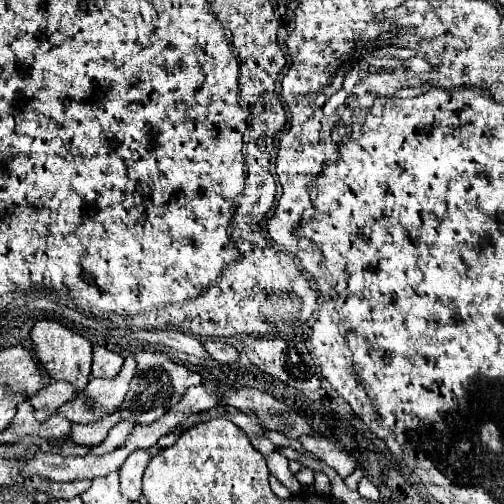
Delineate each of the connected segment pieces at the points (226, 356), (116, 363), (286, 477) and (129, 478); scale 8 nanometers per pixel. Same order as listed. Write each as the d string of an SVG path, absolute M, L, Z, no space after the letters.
M206 341L204 349L212 355L212 359L228 365L228 363L236 363L238 361L238 351L224 341Z
M94 347L94 359L92 359L92 377L100 379L114 379L120 373L124 359L118 353L112 353L104 347Z
M276 449L272 455L266 457L266 463L268 463L270 473L272 473L272 475L282 483L282 485L286 485L294 495L300 493L302 485L300 485L298 479L290 473L290 469L288 469L288 459L286 459L278 449Z
M146 449L134 451L124 465L120 467L120 493L128 499L128 501L138 501L142 495L142 475L144 469L148 465L148 461L152 459L152 453Z

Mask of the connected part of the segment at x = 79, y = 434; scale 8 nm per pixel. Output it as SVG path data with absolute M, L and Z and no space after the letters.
M116 413L106 415L100 421L94 421L88 425L74 425L72 423L72 431L70 431L68 439L76 445L98 445L106 439L110 427L114 427L116 423L120 423L120 415L116 415Z

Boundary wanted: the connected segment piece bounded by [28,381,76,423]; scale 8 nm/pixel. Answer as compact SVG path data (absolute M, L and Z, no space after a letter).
M52 381L50 385L46 385L40 391L36 391L36 395L28 397L28 401L34 407L34 417L42 423L52 413L56 413L62 403L68 403L74 395L76 395L76 391L74 391L74 387L70 383Z

